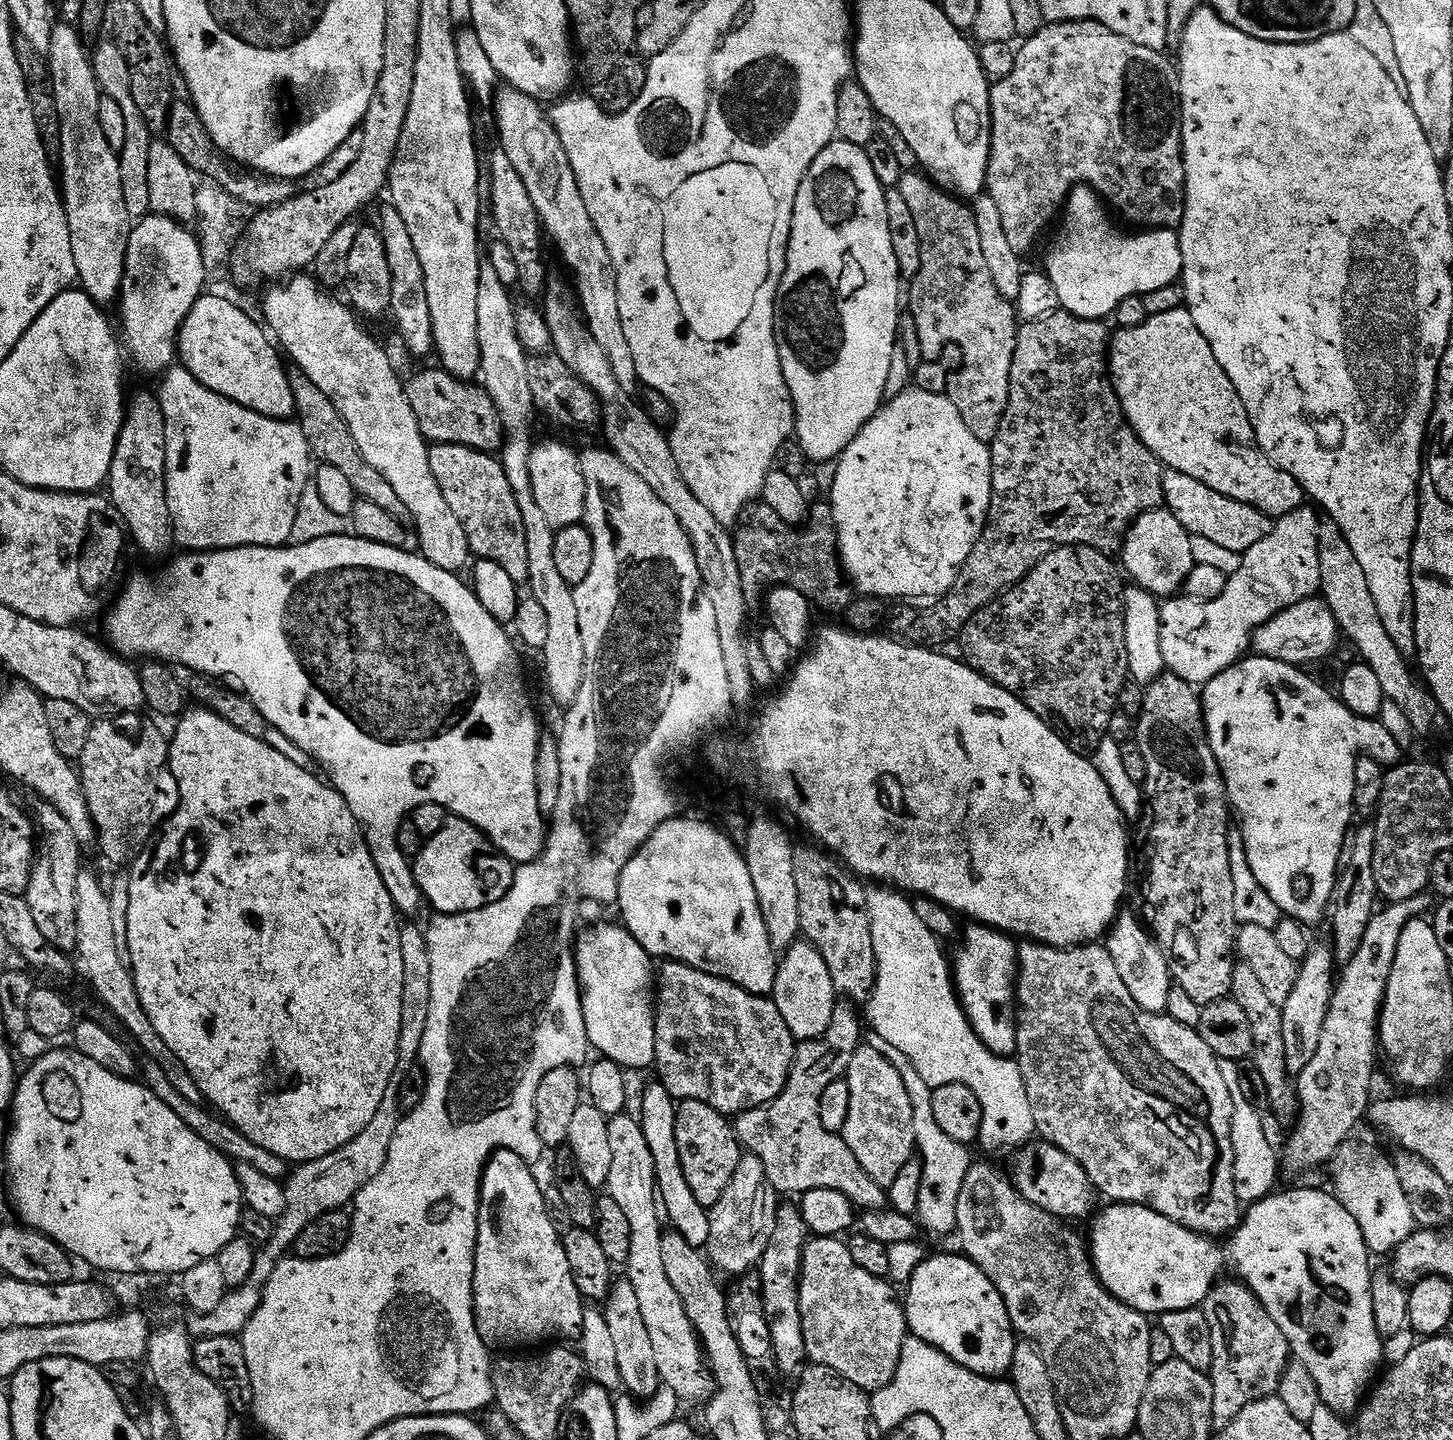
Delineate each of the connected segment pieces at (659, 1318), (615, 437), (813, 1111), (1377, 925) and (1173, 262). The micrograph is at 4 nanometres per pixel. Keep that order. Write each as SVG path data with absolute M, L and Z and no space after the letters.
M621 1114L609 1119L606 1142L610 1146L610 1178L606 1185L607 1195L618 1202L624 1223L628 1225L627 1283L634 1290L642 1326L649 1338L652 1351L651 1367L660 1375L659 1383L678 1395L681 1401L707 1401L710 1396L710 1369L701 1347L700 1337L692 1328L691 1320L683 1310L666 1274L663 1273L662 1257L659 1253L662 1229L656 1222L658 1216L658 1193L656 1191L656 1167L635 1115Z
M572 302L548 304L543 306L542 313L548 324L555 355L560 356L566 366L570 366L570 370L576 373L577 378L594 393L602 405L602 425L604 424L604 436L608 439L607 447L629 470L650 486L650 490L670 508L688 536L690 550L698 562L704 583L702 591L706 598L710 598L710 606L714 606L714 618L718 618L718 638L722 642L722 658L726 662L726 679L730 682L733 705L746 703L751 698L754 687L745 652L746 640L743 639L744 619L748 616L750 601L744 597L742 590L742 574L738 570L732 545L733 533L720 524L718 518L714 518L714 514L710 514L710 510L702 506L702 502L698 502L690 486L686 486L665 429L663 432L638 405L631 404L629 397L621 391L598 342L594 342L594 338L588 333L579 307Z
M837 1003L830 1018L830 1026L826 1026L824 1036L820 1036L816 1040L797 1043L796 1057L792 1059L792 1069L788 1074L784 1089L767 1102L759 1104L757 1108L739 1113L735 1117L734 1127L741 1147L749 1155L756 1156L762 1162L769 1187L773 1191L778 1190L798 1196L810 1190L834 1190L844 1194L855 1209L868 1211L887 1205L885 1189L862 1170L861 1164L854 1157L853 1151L846 1146L843 1137L839 1133L828 1132L826 1126L822 1126L820 1117L822 1090L826 1090L826 1086L830 1086L830 1082L841 1079L847 1073L850 1058L862 1043L860 1020L852 1008L855 1007L851 1003Z
M1423 892L1402 902L1389 903L1384 912L1372 916L1358 950L1345 961L1344 970L1337 977L1314 1056L1294 1080L1297 1120L1291 1129L1288 1149L1282 1156L1288 1159L1290 1167L1300 1172L1319 1164L1327 1165L1340 1143L1353 1135L1352 1130L1369 1109L1376 1052L1378 1056L1379 1010L1393 968L1398 938L1409 921L1431 911L1432 903L1427 896Z
M1080 184L1069 193L1062 208L1064 225L1060 228L1060 237L1056 245L1048 252L1042 265L1043 271L1050 278L1056 291L1059 307L1065 312L1074 314L1083 320L1104 320L1113 311L1119 309L1123 300L1132 296L1143 298L1154 290L1162 290L1162 286L1176 284L1182 276L1182 246L1179 231L1170 228L1153 228L1136 230L1133 236L1123 236L1108 221L1109 209L1096 191Z

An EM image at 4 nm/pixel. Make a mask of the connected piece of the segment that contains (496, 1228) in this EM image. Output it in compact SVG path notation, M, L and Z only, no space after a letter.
M497 1150L488 1157L480 1177L476 1243L470 1261L470 1309L476 1321L476 1333L488 1350L516 1350L519 1344L536 1344L551 1336L575 1337L584 1313L568 1275L561 1233L556 1233L555 1226L548 1221L540 1184L524 1164L527 1164L525 1157L519 1156L515 1150Z

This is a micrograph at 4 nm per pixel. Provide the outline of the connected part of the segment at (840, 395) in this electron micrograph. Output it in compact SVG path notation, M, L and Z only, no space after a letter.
M833 138L810 162L810 166L798 186L798 194L794 198L792 225L788 235L788 252L784 256L784 271L780 273L780 284L776 287L774 326L776 327L776 345L782 362L782 374L788 387L788 397L792 399L792 409L796 412L794 440L804 451L804 455L812 462L816 462L816 460L835 461L848 449L850 442L854 442L854 438L864 429L866 422L870 422L870 418L880 411L882 399L886 394L884 386L888 381L892 357L898 352L896 327L900 324L900 283L902 283L902 277L894 254L890 222L886 218L885 191L886 189L878 182L878 174L874 174L874 166L870 166L867 151L861 145Z

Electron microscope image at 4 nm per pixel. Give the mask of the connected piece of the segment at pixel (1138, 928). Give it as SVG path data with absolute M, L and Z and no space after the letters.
M1121 911L1107 933L1106 947L1110 958L1114 958L1114 966L1122 982L1126 984L1126 990L1132 995L1137 1009L1144 1014L1160 1014L1167 1009L1164 1007L1168 1004L1168 991L1174 988L1174 981L1170 975L1169 961L1164 961L1164 956L1160 953L1161 945L1153 939L1149 929L1141 924L1136 921L1134 913Z

